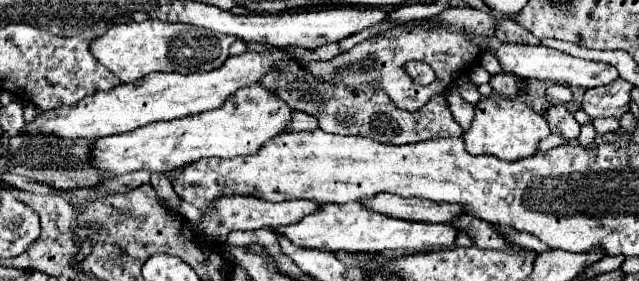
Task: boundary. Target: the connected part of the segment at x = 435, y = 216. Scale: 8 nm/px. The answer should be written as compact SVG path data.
M386 192L376 194L372 198L362 198L358 202L372 212L410 222L450 222L450 216L464 214L460 206L446 206L422 198L402 198Z

